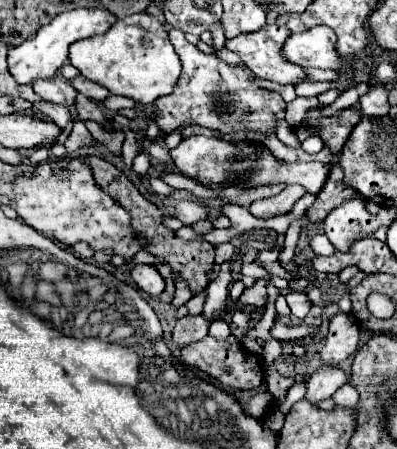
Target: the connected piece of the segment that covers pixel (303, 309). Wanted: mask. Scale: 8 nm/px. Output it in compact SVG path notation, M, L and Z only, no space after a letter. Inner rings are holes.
M290 292L290 294L286 294L286 300L296 318L304 318L308 314L308 310L312 308L312 302L308 300L308 296L304 292Z

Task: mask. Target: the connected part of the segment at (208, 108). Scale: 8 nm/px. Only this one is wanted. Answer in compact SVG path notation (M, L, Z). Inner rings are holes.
M170 28L168 34L178 58L182 60L182 74L174 92L154 102L156 124L164 134L170 134L188 122L216 130L218 138L226 142L254 142L246 136L248 132L260 132L262 136L276 132L276 126L284 120L286 112L286 102L278 92L258 86L246 66L230 66L214 54L200 52L194 44L186 42L180 30Z

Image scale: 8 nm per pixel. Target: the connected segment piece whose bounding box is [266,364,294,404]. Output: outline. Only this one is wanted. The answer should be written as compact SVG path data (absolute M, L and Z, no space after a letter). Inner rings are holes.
M270 364L270 366L266 366L266 384L268 384L268 390L270 390L272 398L276 400L276 404L282 404L286 400L288 388L294 384L294 378L282 378L276 372L276 366Z

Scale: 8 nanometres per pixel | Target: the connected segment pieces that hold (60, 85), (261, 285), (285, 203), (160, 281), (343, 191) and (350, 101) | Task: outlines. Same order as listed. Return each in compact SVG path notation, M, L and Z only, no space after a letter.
M60 74L50 78L50 82L38 80L38 82L34 82L32 88L42 100L52 102L52 104L60 104L66 108L72 108L74 100L78 96L78 92L74 92L74 88L68 84L68 80L64 80Z
M270 276L256 280L256 284L252 288L246 288L242 292L242 296L236 302L236 308L246 308L246 306L254 308L254 310L264 308L266 306L266 286L268 284L270 284Z
M288 186L278 196L252 202L248 210L256 218L272 218L272 216L278 216L278 214L286 214L294 206L294 202L300 200L302 196L304 196L304 188L302 186Z
M136 264L132 268L132 278L138 284L140 290L144 290L150 296L160 296L164 292L164 278L158 274L158 270L154 266L144 266L144 264Z
M332 164L330 168L332 170L330 170L330 178L328 178L326 186L320 190L320 194L316 196L316 202L306 212L308 222L322 222L340 204L354 200L354 198L362 198L356 194L354 188L350 188L342 182L342 168L338 164Z
M358 84L358 86L354 86L354 88L346 90L346 92L342 92L342 94L340 94L342 102L334 102L334 106L336 106L338 110L356 106L356 104L358 104L358 98L360 98L362 94L366 94L366 84Z

